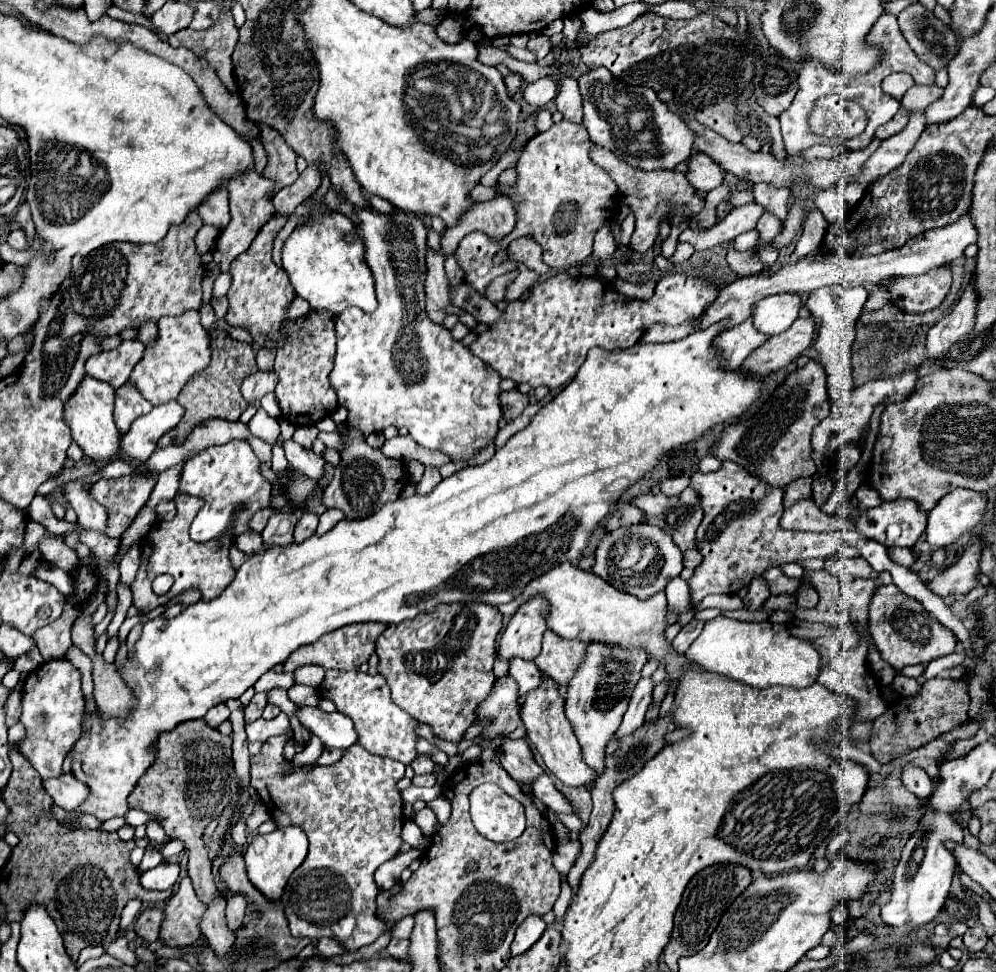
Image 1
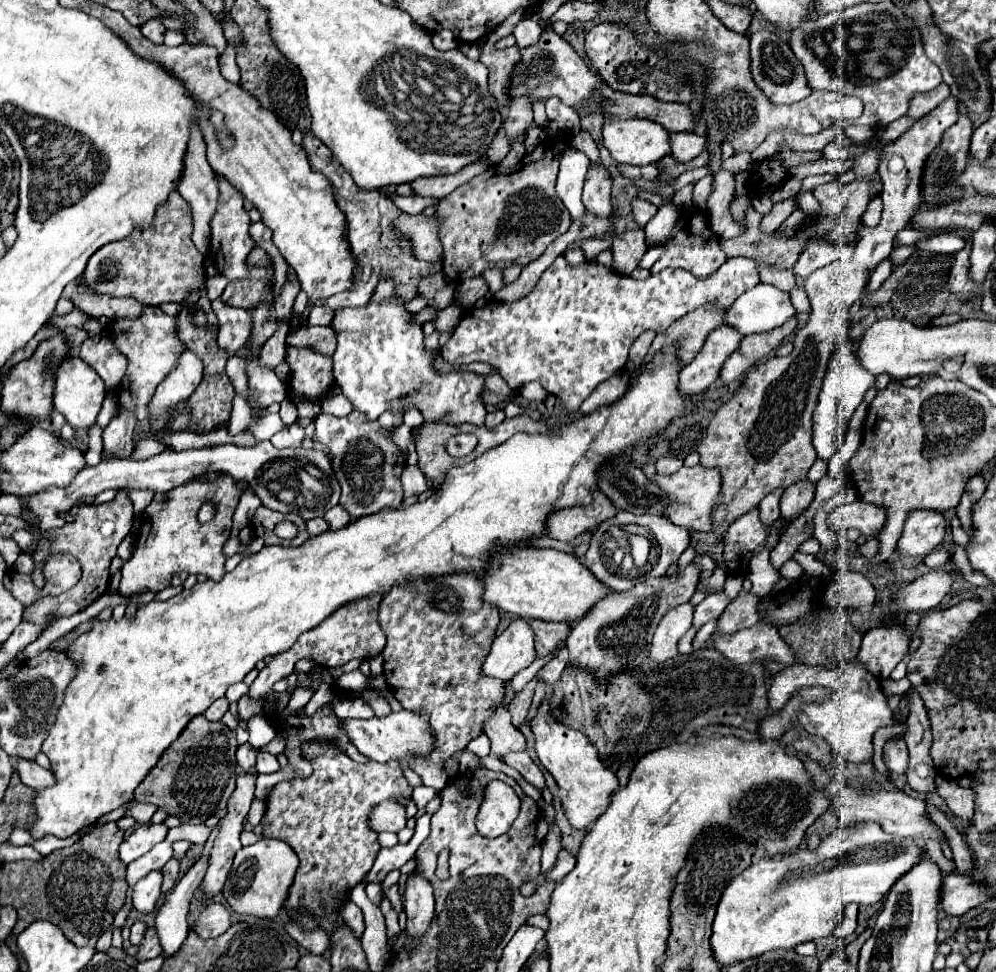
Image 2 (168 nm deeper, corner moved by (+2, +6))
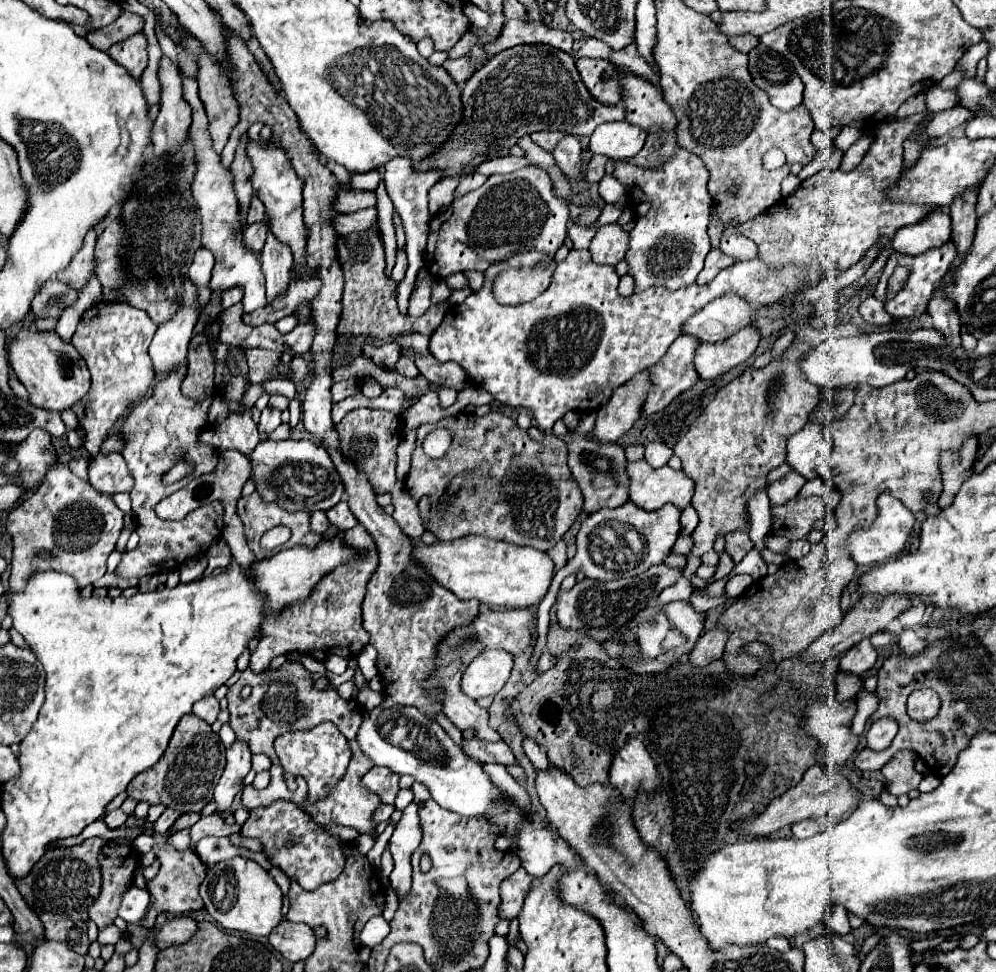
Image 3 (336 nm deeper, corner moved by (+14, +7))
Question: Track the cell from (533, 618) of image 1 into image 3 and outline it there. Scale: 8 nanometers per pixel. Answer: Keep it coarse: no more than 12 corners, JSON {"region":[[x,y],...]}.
{"region":[[484,651],[460,687],[472,699],[496,695],[508,681],[510,653]]}

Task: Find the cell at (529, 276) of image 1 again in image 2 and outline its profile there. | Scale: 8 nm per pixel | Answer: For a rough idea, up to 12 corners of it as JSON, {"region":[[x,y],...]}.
{"region":[[500,268],[486,270],[484,280],[490,286],[490,294],[494,296],[502,290],[504,276]]}

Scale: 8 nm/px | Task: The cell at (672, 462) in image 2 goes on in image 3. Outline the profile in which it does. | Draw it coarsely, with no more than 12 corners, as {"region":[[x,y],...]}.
{"region":[[660,441],[644,445],[646,461],[652,467],[664,467],[672,449]]}

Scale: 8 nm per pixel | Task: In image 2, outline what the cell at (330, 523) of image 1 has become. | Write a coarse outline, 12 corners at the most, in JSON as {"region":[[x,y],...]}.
{"region":[[342,506],[324,516],[330,530],[344,528],[352,518]]}

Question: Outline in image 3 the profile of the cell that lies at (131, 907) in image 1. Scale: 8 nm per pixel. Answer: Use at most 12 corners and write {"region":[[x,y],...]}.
{"region":[[220,815],[202,817],[190,827],[192,845],[204,837],[230,837],[240,825]]}

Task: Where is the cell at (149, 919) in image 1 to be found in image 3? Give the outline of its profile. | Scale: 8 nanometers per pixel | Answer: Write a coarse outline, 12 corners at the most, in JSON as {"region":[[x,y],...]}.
{"region":[[108,925],[98,933],[100,945],[116,945],[122,931]]}

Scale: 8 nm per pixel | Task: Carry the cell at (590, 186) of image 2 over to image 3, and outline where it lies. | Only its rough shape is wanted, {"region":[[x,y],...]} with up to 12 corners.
{"region":[[564,135],[552,155],[566,177],[582,173],[580,141]]}

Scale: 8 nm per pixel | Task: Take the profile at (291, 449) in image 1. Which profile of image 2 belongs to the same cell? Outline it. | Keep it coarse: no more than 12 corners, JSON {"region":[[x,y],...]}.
{"region":[[298,424],[280,430],[270,442],[276,448],[300,448],[304,430]]}

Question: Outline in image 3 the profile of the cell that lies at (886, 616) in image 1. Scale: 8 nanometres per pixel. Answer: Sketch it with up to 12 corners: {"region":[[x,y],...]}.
{"region":[[862,639],[842,655],[840,671],[862,675],[878,651]]}

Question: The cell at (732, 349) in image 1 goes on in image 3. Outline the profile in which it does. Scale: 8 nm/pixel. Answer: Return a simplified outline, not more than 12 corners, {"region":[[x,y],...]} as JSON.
{"region":[[680,335],[650,369],[656,391],[644,415],[662,411],[700,377],[692,359],[700,343]]}

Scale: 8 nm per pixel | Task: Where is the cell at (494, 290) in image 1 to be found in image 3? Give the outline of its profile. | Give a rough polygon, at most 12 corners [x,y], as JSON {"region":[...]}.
{"region":[[442,279],[432,283],[432,303],[444,303],[450,289]]}

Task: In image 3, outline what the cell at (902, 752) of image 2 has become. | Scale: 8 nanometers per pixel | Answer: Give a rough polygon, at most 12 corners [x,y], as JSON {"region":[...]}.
{"region":[[896,719],[872,721],[868,747],[882,751],[898,733]]}

